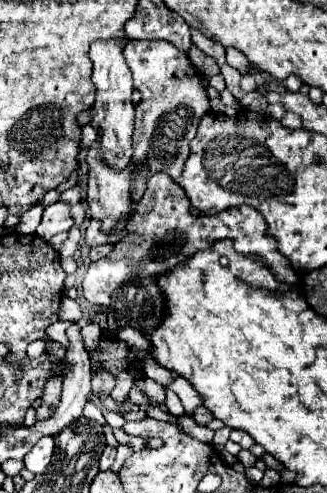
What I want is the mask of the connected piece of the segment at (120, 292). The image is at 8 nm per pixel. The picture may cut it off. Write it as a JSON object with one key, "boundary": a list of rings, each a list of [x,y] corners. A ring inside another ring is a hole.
{"boundary":[[[156,173],[148,179],[148,187],[144,197],[140,199],[140,203],[136,205],[134,215],[130,217],[130,245],[128,241],[122,241],[116,245],[116,249],[112,251],[110,257],[104,257],[96,263],[90,263],[86,279],[84,279],[84,297],[86,301],[94,303],[94,305],[102,305],[108,311],[112,311],[114,315],[120,315],[116,319],[122,319],[124,323],[128,323],[130,327],[138,329],[142,335],[148,337],[148,333],[152,329],[158,327],[158,323],[162,321],[162,313],[166,311],[166,299],[162,289],[158,287],[158,277],[176,269],[178,265],[184,265],[186,257],[192,257],[196,251],[200,249],[208,249],[216,239],[232,239],[234,249],[242,255],[260,255],[264,257],[266,267],[274,273],[276,281],[280,283],[288,283],[288,285],[296,285],[300,281],[300,275],[292,269],[290,261],[286,261],[286,257],[278,251],[278,243],[276,239],[268,233],[268,225],[264,221],[264,217],[260,217],[260,213],[252,207],[252,205],[234,205],[228,207],[216,215],[192,215],[192,205],[184,193],[184,189],[174,183],[166,173]]]}

